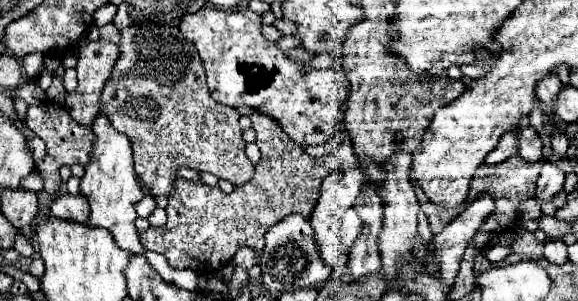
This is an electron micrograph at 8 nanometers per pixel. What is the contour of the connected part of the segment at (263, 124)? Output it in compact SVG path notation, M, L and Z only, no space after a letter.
M254 112L250 118L262 154L254 178L236 186L232 194L224 194L220 188L210 188L202 182L178 180L174 194L168 198L168 224L164 228L148 228L140 234L140 242L148 250L168 256L170 266L214 274L234 258L240 246L264 248L264 234L282 218L296 212L304 218L312 216L318 188L330 174L330 154L310 158L300 144L284 134L278 122L260 112Z

